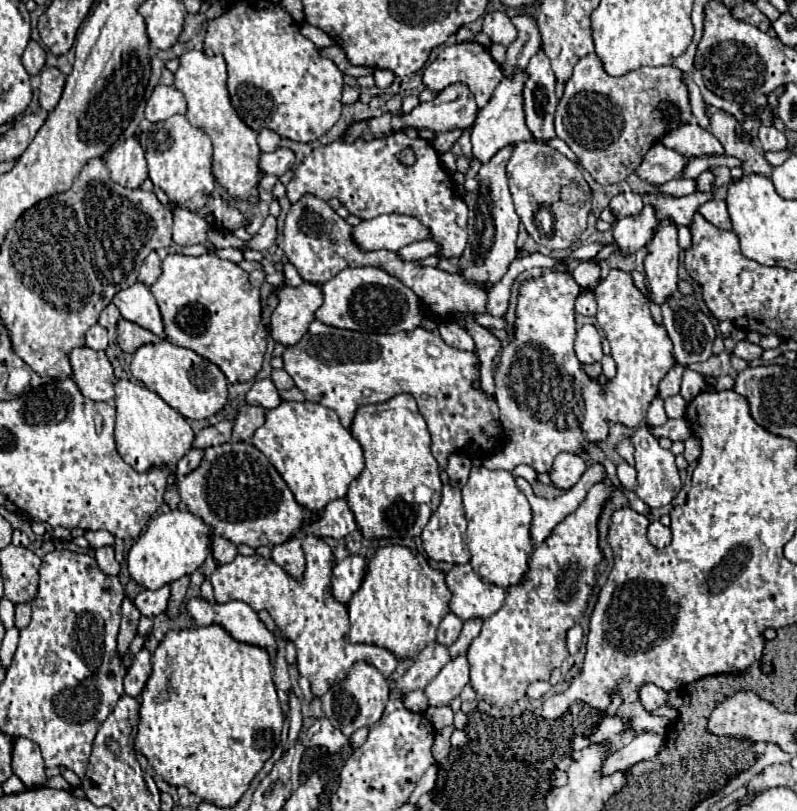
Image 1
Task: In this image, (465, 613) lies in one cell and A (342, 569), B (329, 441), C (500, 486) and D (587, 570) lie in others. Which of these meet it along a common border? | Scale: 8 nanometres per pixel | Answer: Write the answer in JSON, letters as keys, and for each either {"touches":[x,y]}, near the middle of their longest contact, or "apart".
{"A":"apart","B":"apart","C":{"touches":[484,581]},"D":{"touches":[498,609]}}

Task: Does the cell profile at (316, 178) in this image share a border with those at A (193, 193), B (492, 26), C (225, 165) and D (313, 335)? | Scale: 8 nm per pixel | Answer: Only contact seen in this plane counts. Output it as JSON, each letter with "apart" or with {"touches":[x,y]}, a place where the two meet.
{"A":"apart","B":"apart","C":"apart","D":"apart"}

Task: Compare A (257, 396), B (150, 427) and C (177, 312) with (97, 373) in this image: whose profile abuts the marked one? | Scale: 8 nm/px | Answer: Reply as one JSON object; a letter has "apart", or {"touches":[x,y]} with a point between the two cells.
{"A":"apart","B":{"touches":[113,389]},"C":"apart"}

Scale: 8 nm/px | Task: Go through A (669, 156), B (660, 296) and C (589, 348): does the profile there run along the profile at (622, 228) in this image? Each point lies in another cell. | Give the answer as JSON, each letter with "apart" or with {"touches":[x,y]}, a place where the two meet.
{"A":"apart","B":{"touches":[653,234]},"C":"apart"}

